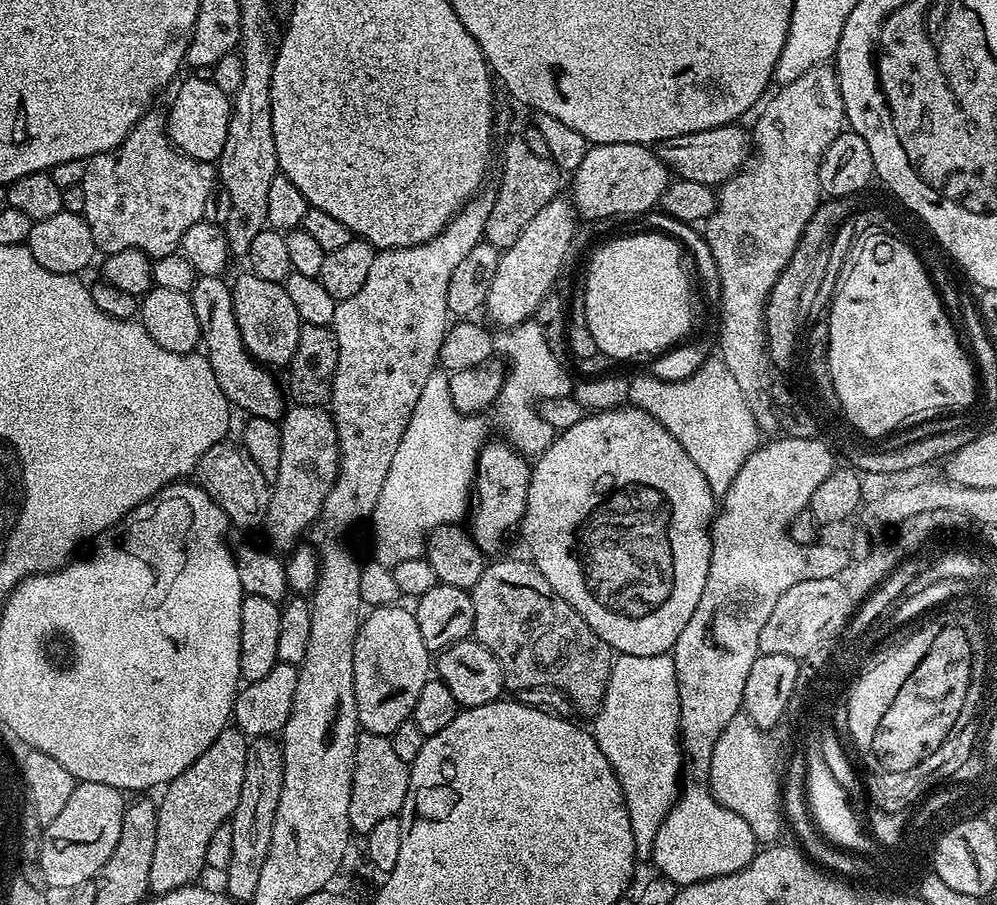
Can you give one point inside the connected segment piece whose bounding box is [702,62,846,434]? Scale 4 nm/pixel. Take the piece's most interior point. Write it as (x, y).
(760, 213)

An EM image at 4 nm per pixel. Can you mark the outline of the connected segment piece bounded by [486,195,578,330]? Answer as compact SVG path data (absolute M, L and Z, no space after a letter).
M563 195L556 196L546 202L530 226L518 234L518 242L500 252L498 274L490 286L486 305L486 313L494 323L511 330L517 324L535 317L538 306L555 289L552 287L564 268L564 255L571 250L572 239L576 236L576 220L578 213L571 199Z

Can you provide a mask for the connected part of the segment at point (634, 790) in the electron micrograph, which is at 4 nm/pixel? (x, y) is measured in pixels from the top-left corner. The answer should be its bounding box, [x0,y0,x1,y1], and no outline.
[590,654,682,858]

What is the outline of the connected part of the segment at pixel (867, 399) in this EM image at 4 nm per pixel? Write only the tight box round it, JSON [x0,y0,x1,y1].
[826,237,978,437]

